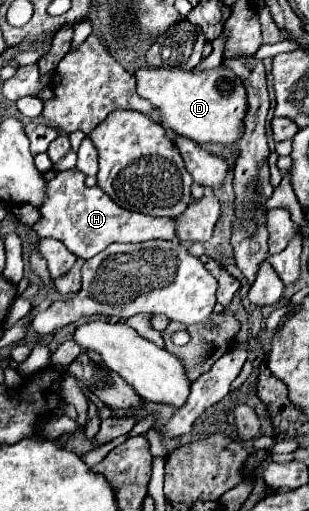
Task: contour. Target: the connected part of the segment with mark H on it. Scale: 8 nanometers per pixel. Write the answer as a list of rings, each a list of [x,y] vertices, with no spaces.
[[[77,168],[57,172],[57,176],[51,182],[47,182],[47,200],[43,202],[39,212],[41,212],[41,220],[33,224],[35,232],[43,238],[55,238],[63,242],[75,256],[85,258],[85,260],[99,254],[103,248],[107,248],[113,242],[145,242],[145,240],[173,240],[175,238],[175,218],[155,218],[149,214],[139,214],[139,212],[131,212],[131,210],[117,206],[99,186],[87,188],[83,182],[83,172],[79,172]]]

